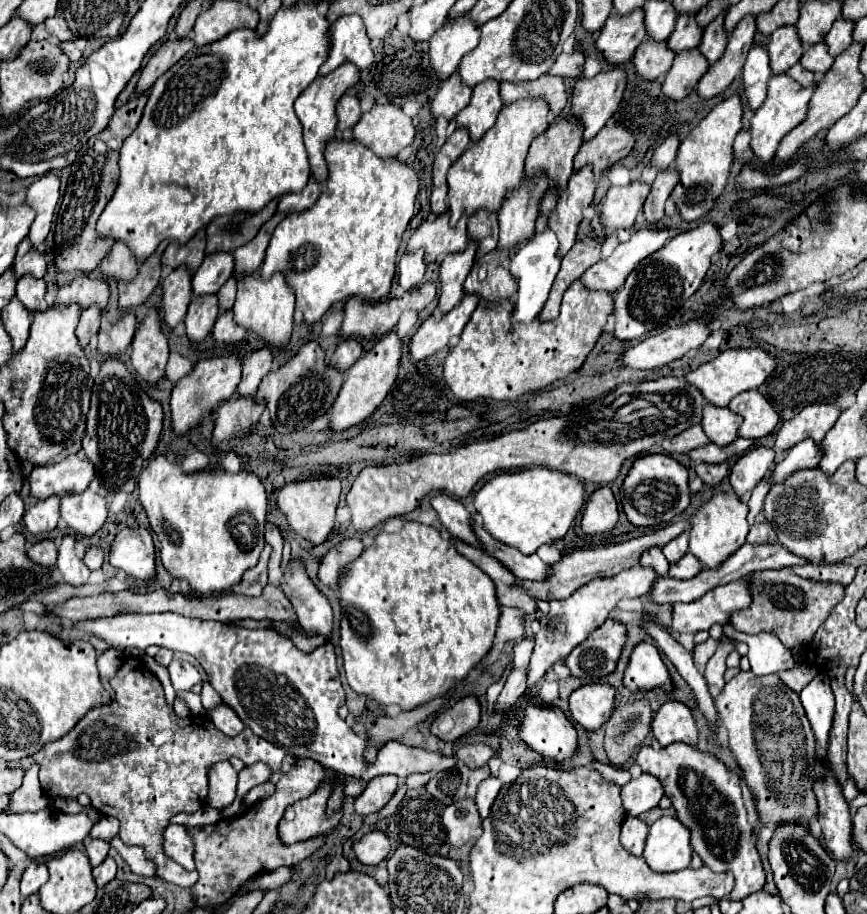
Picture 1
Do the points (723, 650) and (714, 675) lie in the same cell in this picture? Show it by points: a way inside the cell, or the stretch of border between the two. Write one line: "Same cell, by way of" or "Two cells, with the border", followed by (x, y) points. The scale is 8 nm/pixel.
Same cell, by way of (720, 663)

